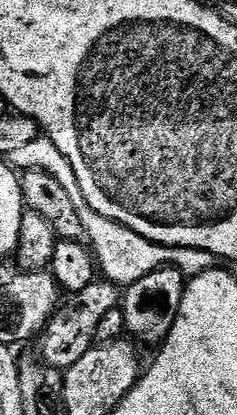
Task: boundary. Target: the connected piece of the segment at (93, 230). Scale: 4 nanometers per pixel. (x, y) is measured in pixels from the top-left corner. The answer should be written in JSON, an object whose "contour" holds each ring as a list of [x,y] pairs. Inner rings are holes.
{"contour":[[[37,137],[21,154],[23,158],[30,162],[28,165],[32,169],[51,174],[63,186],[63,190],[66,190],[67,194],[70,195],[71,202],[75,205],[76,213],[79,214],[80,221],[83,222],[86,237],[93,244],[91,248],[96,256],[98,265],[104,277],[110,283],[117,286],[122,286],[121,284],[131,284],[129,286],[133,286],[138,284],[143,277],[158,272],[163,267],[174,266],[182,271],[187,278],[192,278],[201,273],[209,272],[213,268],[220,267],[220,257],[211,254],[209,251],[199,250],[198,248],[171,248],[161,244],[153,244],[149,239],[135,234],[130,228],[115,223],[111,219],[103,218],[97,211],[91,210],[88,202],[83,198],[83,190],[79,186],[74,168],[48,137]]]}

